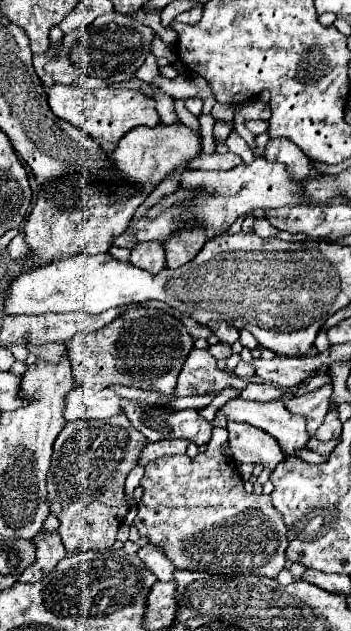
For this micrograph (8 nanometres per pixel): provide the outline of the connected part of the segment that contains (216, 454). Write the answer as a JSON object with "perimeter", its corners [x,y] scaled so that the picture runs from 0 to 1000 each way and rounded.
{"perimeter":[[[607,675],[598,705],[581,718],[564,718],[553,727],[536,721],[484,721],[439,727],[416,737],[416,750],[399,762],[410,784],[393,797],[393,816],[382,832],[399,851],[422,851],[433,864],[450,864],[501,902],[536,905],[593,905],[615,911],[746,911],[786,914],[809,902],[809,873],[815,873],[815,832],[792,807],[781,807],[769,784],[718,784],[701,781],[684,750],[667,740],[667,731],[632,718],[632,702],[650,699],[644,678]]]}

